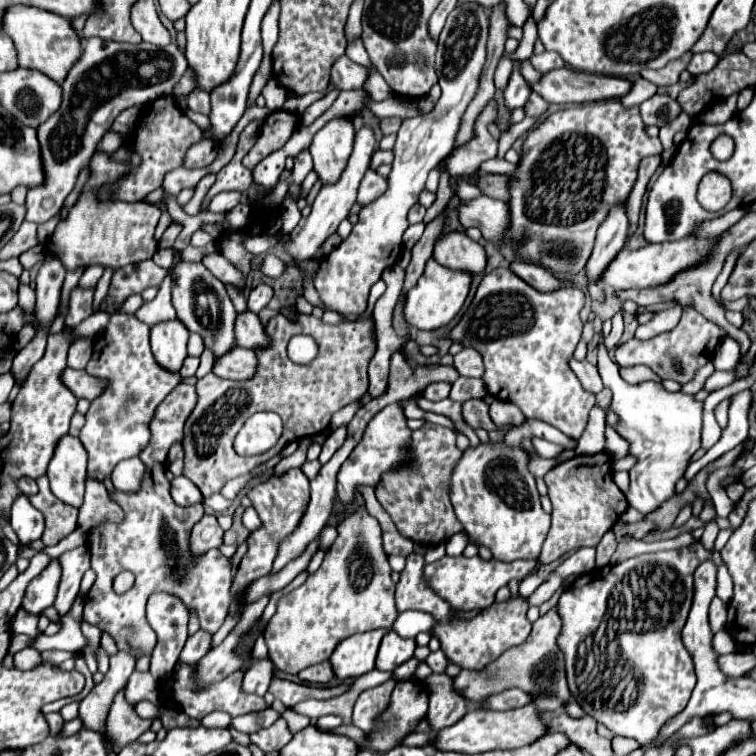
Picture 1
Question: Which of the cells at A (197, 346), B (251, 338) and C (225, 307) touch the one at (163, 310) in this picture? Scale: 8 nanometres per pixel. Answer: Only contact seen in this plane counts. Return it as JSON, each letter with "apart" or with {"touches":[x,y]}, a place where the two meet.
{"A":"apart","B":"apart","C":{"touches":[171,294]}}

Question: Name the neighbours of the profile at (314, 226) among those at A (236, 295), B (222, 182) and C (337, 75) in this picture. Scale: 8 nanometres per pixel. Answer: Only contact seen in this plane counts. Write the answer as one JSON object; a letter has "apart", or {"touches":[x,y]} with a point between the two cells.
{"A":"apart","B":"apart","C":"apart"}

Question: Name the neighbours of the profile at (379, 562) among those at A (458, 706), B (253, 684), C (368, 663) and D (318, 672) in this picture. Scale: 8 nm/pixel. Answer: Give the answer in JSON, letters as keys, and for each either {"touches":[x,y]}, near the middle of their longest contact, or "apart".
{"A":"apart","B":{"touches":[272,663]},"C":{"touches":[357,633]},"D":{"touches":[312,664]}}

